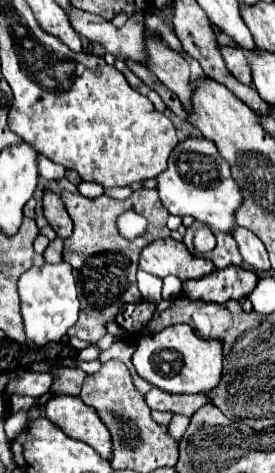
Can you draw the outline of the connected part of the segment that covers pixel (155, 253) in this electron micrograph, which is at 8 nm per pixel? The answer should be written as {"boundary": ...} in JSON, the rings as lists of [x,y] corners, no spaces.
{"boundary":[[[157,239],[141,251],[139,269],[161,279],[167,275],[175,275],[181,281],[189,281],[209,275],[215,269],[215,265],[203,257],[191,257],[187,247],[179,241]]]}

